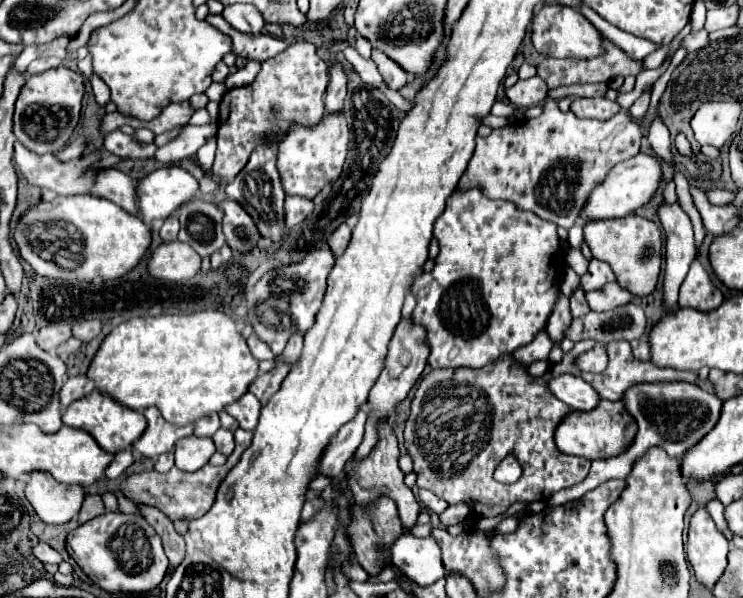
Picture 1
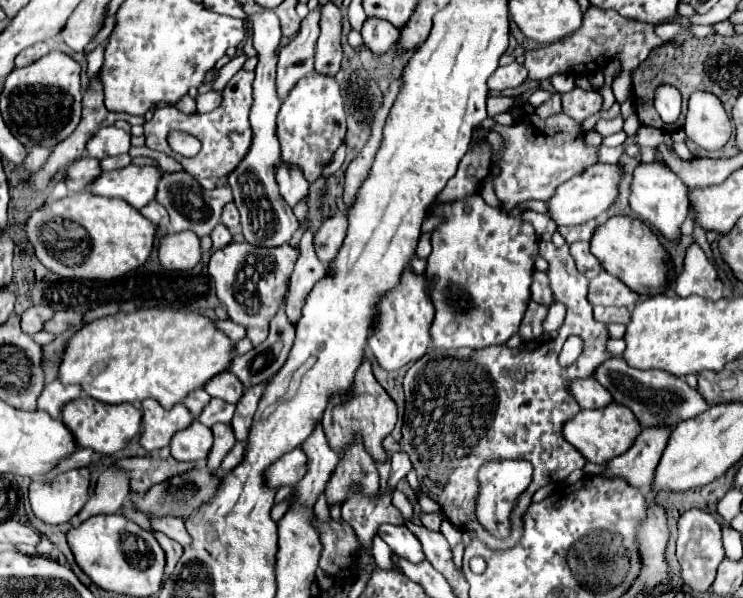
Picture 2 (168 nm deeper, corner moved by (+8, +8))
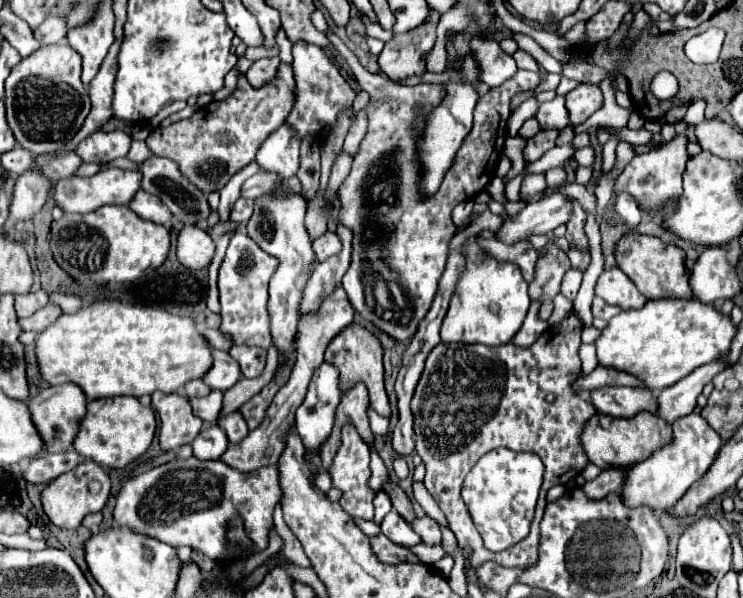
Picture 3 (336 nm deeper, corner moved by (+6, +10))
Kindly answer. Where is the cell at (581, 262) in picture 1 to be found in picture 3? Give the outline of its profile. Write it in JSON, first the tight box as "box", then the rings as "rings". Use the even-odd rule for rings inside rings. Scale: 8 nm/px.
{"box":[412,308,596,566],"rings":[[[572,308],[562,324],[550,326],[526,350],[514,344],[492,348],[484,344],[440,342],[426,358],[412,398],[416,454],[426,466],[424,486],[446,514],[458,546],[474,548],[472,566],[492,560],[492,556],[502,566],[534,564],[548,488],[574,478],[588,464],[578,436],[584,422],[596,414],[596,408],[572,390],[572,384],[580,376],[578,350],[582,346],[582,328],[584,324]],[[498,446],[538,454],[546,470],[528,536],[508,550],[494,554],[484,546],[482,536],[474,528],[472,516],[462,504],[460,490],[474,466],[474,456],[482,456]]]}

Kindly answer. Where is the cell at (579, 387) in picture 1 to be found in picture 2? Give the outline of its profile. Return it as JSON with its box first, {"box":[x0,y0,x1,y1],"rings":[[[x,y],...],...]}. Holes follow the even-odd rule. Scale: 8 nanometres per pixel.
{"box":[570,378,614,410],"rings":[[[594,378],[576,380],[576,382],[572,382],[570,390],[572,390],[572,396],[578,400],[578,404],[582,408],[588,408],[588,410],[604,408],[610,402],[614,402],[612,394],[604,386],[600,386]]]}

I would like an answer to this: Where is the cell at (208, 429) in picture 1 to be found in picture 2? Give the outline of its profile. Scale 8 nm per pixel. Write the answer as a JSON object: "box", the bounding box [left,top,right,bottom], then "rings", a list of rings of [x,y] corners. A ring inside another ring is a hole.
{"box":[182,388,210,418],"rings":[[[200,388],[200,390],[194,390],[192,394],[188,394],[188,398],[184,398],[182,402],[184,402],[184,406],[188,406],[188,410],[194,414],[194,418],[198,418],[202,408],[208,404],[208,400],[210,400],[210,396]]]}

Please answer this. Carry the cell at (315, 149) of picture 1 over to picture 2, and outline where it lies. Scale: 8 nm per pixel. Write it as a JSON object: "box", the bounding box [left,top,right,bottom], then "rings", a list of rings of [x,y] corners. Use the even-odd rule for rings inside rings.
{"box":[276,72,346,182],"rings":[[[318,72],[300,78],[296,86],[290,90],[288,98],[282,102],[282,108],[278,112],[276,136],[282,150],[282,160],[300,166],[308,182],[318,180],[322,168],[330,162],[330,158],[334,156],[334,152],[346,136],[344,98],[336,78]]]}

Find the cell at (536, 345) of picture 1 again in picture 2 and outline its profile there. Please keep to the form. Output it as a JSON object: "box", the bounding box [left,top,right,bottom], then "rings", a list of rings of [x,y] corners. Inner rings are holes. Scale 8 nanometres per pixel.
{"box":[520,302,548,340],"rings":[[[530,302],[528,310],[524,314],[524,320],[520,324],[520,336],[524,336],[526,340],[540,336],[544,332],[542,330],[542,320],[544,320],[546,312],[548,312],[548,306],[538,304],[538,302]]]}

